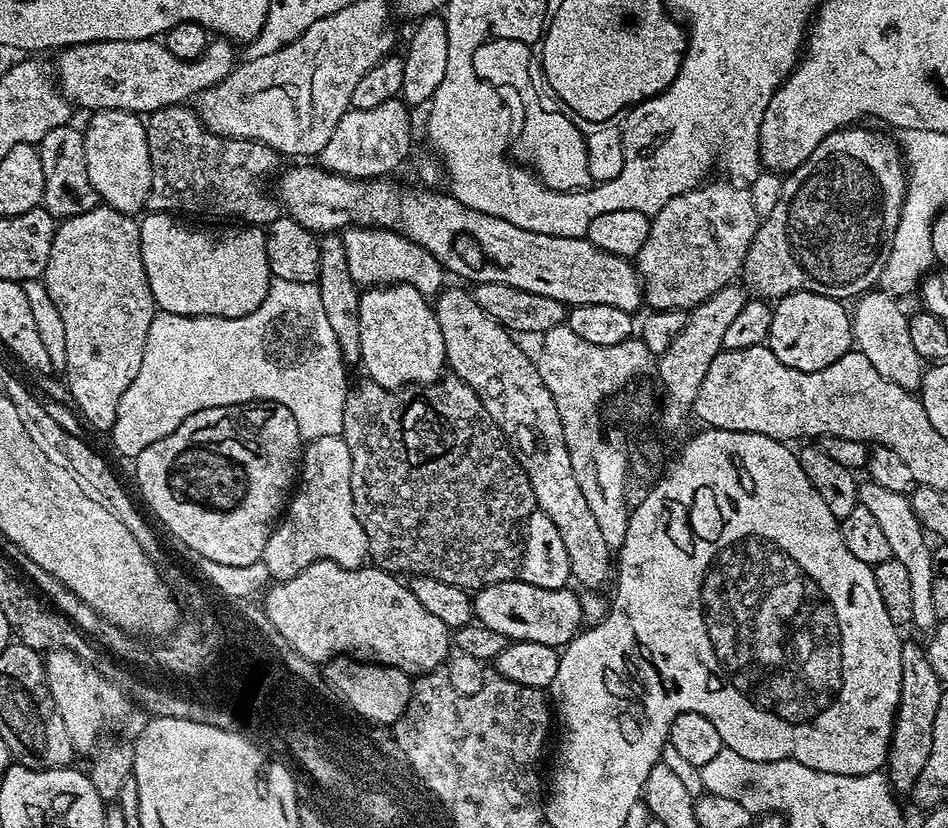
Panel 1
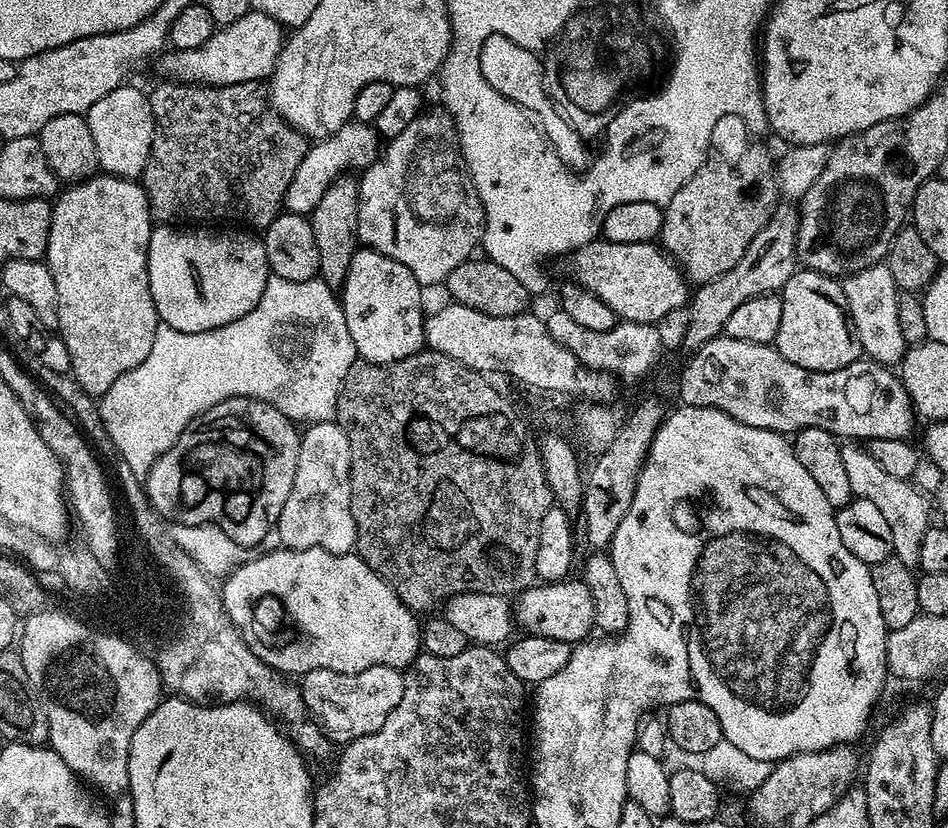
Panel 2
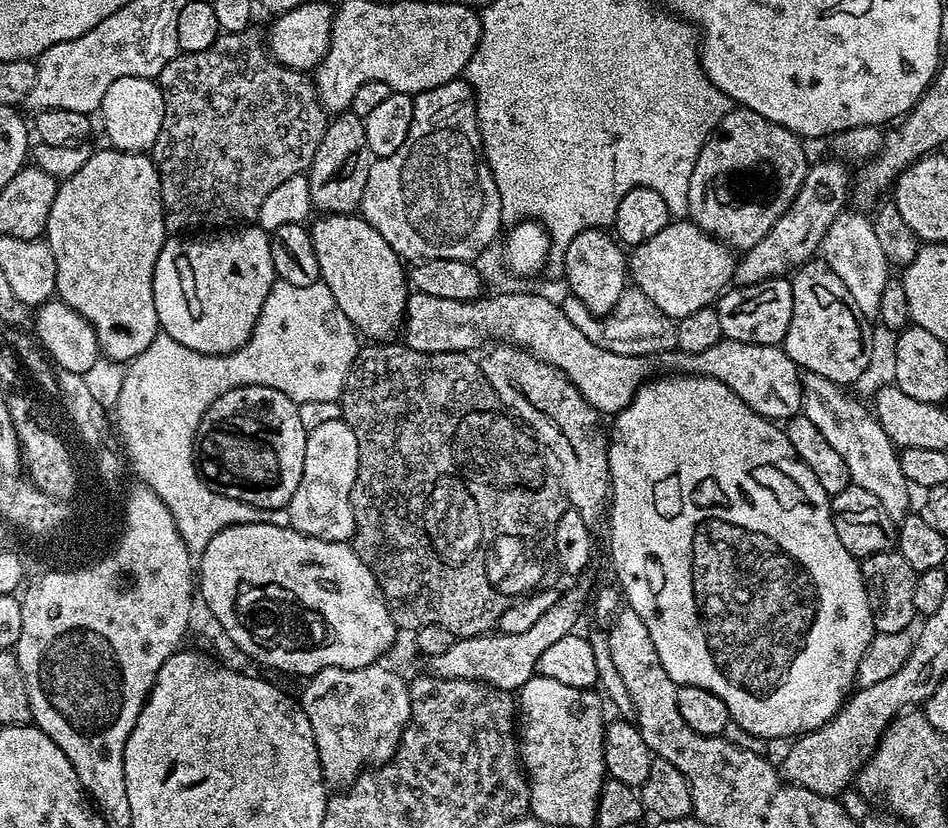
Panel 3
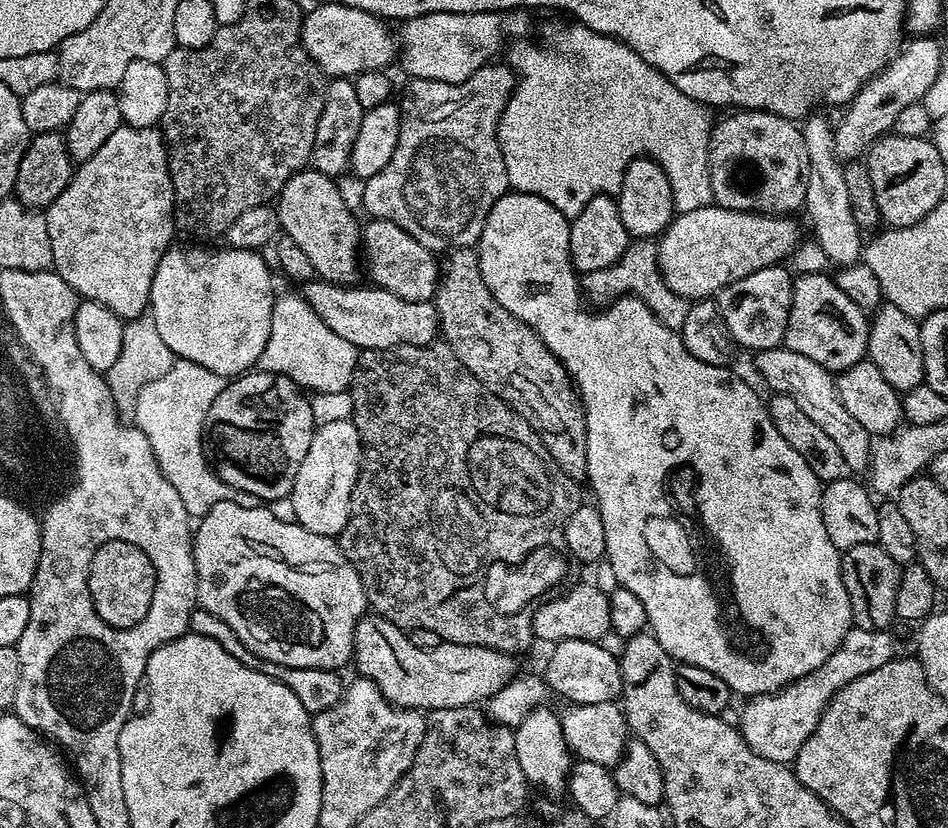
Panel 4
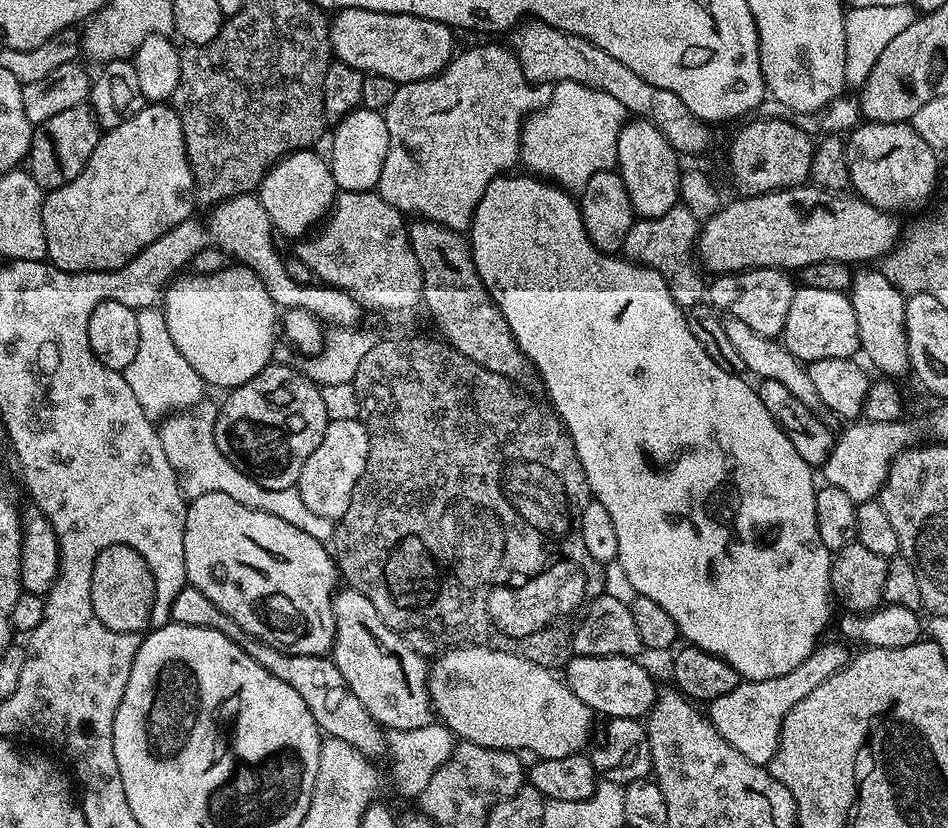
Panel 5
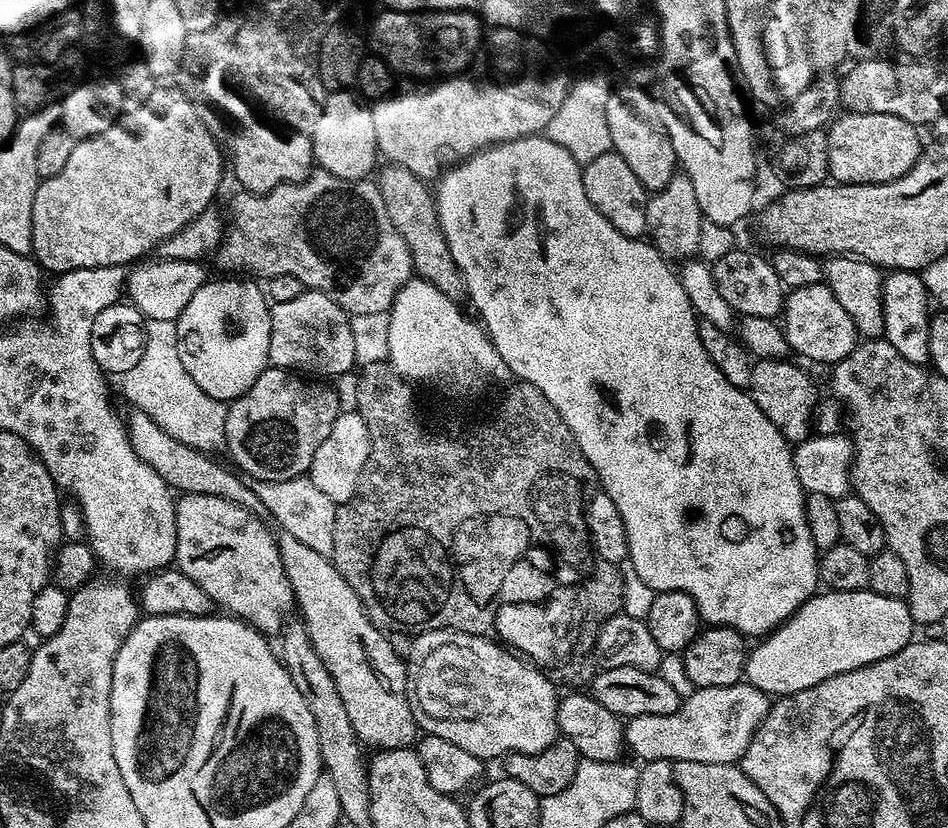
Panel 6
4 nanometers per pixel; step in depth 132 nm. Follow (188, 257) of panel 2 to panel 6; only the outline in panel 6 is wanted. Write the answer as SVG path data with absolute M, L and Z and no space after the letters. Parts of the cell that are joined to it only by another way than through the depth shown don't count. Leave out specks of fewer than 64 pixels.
M224 278L228 280L209 279L190 298L186 310L176 321L178 330L178 355L182 358L182 366L186 366L186 374L194 378L198 386L210 398L218 398L225 402L237 400L254 382L263 374L265 368L269 367L268 351L270 350L270 314L272 309L265 289L260 288L255 279L252 278Z

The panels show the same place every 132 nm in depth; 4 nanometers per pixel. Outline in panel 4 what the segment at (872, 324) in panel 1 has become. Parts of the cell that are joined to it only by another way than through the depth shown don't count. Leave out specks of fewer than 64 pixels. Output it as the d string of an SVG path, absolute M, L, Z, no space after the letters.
M812 114L803 121L802 131L806 142L806 154L810 154L810 170L803 211L812 219L816 240L824 256L836 266L851 266L862 256L862 229L854 222L850 210L850 193L844 181L844 164L836 157L834 150L834 124L824 116Z

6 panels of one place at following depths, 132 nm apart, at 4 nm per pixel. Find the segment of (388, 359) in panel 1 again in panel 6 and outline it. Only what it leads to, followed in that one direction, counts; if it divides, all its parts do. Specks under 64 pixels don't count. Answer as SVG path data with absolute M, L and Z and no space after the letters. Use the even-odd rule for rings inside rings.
M263 119L244 124L232 136L230 172L246 192L269 192L279 184L299 184L314 171L312 137L307 132L293 132L273 126ZM261 120L261 121L260 121ZM268 123L268 124L263 124ZM276 127L276 128L271 128Z

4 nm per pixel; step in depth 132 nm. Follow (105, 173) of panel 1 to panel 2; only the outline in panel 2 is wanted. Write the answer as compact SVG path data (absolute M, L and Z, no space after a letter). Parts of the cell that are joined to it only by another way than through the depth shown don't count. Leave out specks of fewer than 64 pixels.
M121 86L110 90L86 114L90 135L98 150L100 168L109 176L143 177L144 167L150 158L154 138L154 114L145 93L136 88Z

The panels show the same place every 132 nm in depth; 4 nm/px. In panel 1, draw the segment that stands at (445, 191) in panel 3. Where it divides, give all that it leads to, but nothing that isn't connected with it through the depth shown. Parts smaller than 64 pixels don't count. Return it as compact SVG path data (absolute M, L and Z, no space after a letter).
M353 226L343 229L342 235L346 246L346 263L350 266L350 278L354 278L361 289L409 284L423 296L432 298L445 287L446 273L438 258L434 258L434 254L430 254L402 233L392 232L388 228Z

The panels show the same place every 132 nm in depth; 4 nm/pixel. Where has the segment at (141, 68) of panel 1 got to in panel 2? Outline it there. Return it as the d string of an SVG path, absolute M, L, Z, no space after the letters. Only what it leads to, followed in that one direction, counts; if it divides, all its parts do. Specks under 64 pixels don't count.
M249 10L234 22L223 25L222 30L216 31L202 46L194 50L168 50L155 61L156 68L163 79L178 84L209 84L210 86L234 86L235 84L250 84L264 82L271 77L274 66L278 62L280 52L284 49L286 39L285 29L270 14L262 14Z

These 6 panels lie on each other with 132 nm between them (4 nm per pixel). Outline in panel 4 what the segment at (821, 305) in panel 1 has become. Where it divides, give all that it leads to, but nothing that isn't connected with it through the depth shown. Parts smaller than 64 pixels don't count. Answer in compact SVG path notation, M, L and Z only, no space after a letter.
M808 272L793 279L792 305L783 347L818 362L831 374L839 374L867 357L869 327L869 317L838 290L831 275Z

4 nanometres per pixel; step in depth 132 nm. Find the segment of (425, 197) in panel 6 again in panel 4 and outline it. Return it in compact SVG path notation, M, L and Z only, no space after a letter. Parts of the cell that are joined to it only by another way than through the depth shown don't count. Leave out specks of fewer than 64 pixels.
M475 247L454 248L443 257L440 269L440 284L436 287L434 297L436 313L440 319L440 336L443 343L454 350L454 354L495 396L510 405L517 414L533 428L542 438L546 450L558 462L558 466L572 480L580 482L588 471L586 462L586 418L584 405L576 392L572 377L564 368L564 364L538 338L538 334L526 322L514 318L494 294L490 294L490 286L482 278L480 269L480 253Z

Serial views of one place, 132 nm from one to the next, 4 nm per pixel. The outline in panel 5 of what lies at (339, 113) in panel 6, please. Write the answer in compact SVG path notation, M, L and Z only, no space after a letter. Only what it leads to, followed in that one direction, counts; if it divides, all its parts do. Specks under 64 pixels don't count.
M361 106L344 116L335 128L328 161L337 189L346 192L366 192L375 189L381 178L386 154L389 152L389 135L383 113Z

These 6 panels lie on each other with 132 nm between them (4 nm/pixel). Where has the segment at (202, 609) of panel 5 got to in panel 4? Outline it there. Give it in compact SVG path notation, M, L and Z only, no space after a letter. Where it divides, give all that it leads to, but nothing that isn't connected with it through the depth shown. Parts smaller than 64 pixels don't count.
M197 610L193 612L188 627L191 632L202 638L214 638L214 642L218 642L218 646L222 646L222 650L226 650L226 654L238 658L238 662L242 662L242 666L250 666L250 670L258 670L258 674L266 674L266 678L274 678L278 682L282 682L282 686L286 686L286 690L292 691L294 698L298 698L298 702L302 702L302 706L309 714L315 714L334 706L344 694L345 681L340 681L336 677L339 675L333 669L282 666L278 662L258 658L258 654L254 654L248 649L238 638L238 634L234 634L234 630L230 630L230 626L226 626L226 622L222 622L222 618L214 618L214 614Z

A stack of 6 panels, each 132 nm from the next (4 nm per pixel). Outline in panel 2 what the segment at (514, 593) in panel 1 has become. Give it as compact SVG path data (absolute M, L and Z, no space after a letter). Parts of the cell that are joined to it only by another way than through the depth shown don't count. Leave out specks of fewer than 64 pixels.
M569 578L563 582L544 582L539 586L524 589L515 597L514 620L519 627L520 624L524 627L523 631L529 636L558 638L558 642L575 646L587 641L596 628L594 598L590 598L590 590L580 578Z

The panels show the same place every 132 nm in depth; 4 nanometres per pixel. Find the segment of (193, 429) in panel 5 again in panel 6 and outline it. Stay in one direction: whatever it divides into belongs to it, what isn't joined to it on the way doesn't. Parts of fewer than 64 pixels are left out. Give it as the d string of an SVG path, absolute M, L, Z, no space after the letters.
M307 475L295 476L289 480L254 480L249 479L248 485L266 506L268 516L280 523L285 532L294 534L298 542L306 542L310 550L318 550L318 554L331 557L334 550L334 518L337 505L333 504Z

